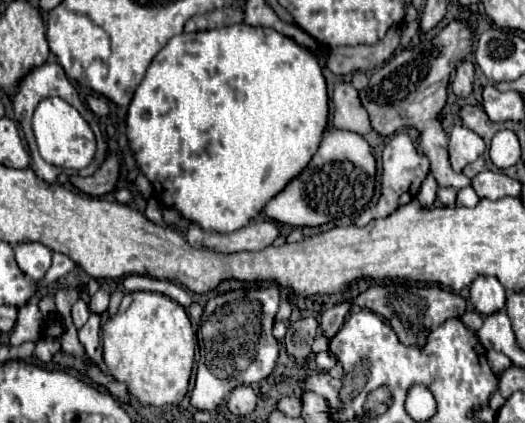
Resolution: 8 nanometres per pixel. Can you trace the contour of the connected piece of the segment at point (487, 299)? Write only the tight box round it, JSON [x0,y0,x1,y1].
[470,276,506,316]

